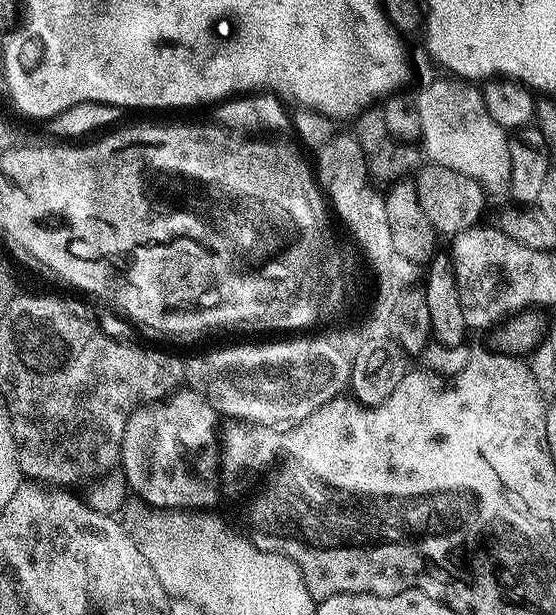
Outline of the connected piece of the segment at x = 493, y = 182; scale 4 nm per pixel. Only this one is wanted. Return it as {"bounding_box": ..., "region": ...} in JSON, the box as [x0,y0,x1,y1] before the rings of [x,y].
{"bounding_box":[417,79,510,194],"region":[[[447,79],[451,81],[431,81],[417,96],[419,114],[421,115],[421,149],[428,162],[449,167],[453,171],[461,171],[461,175],[469,175],[483,188],[484,194],[506,194],[510,187],[510,157],[509,157],[509,133],[502,129],[489,115],[487,102],[482,92],[474,89],[474,84],[463,79]]]}

